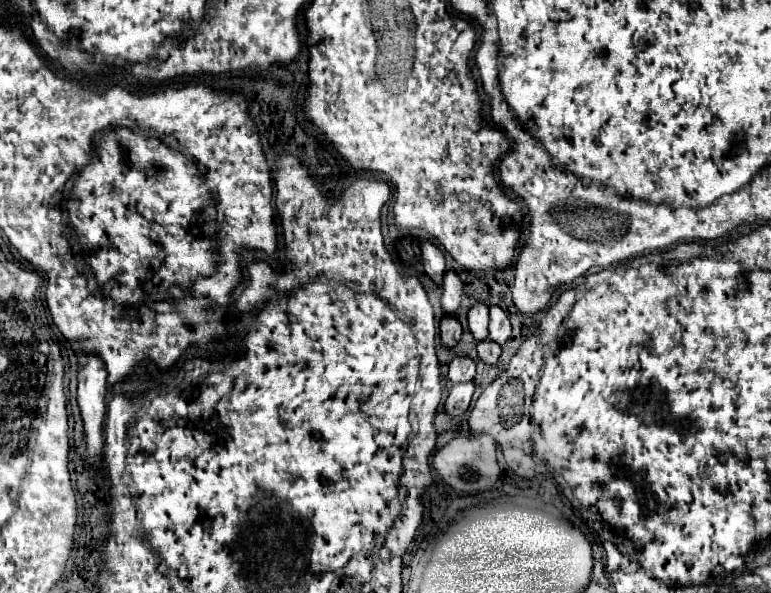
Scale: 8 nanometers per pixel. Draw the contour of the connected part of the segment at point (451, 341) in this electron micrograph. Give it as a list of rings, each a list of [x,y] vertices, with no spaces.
[[[444,315],[442,321],[440,321],[440,337],[442,337],[442,343],[446,347],[454,347],[458,341],[460,341],[460,335],[462,335],[462,325],[458,321],[456,315]]]

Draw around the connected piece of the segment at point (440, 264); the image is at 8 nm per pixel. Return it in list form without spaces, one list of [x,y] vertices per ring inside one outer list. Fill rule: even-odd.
[[[424,241],[422,243],[422,263],[424,263],[426,275],[432,277],[440,285],[442,283],[442,275],[446,271],[444,253],[432,241]]]

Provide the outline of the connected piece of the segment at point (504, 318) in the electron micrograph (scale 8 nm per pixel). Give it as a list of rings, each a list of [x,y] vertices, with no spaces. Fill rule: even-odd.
[[[498,305],[490,307],[490,339],[504,345],[510,337],[510,319],[506,311]]]

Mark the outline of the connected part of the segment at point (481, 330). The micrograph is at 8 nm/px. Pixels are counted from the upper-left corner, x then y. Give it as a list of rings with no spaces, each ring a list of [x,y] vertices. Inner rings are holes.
[[[476,303],[468,311],[468,323],[470,323],[470,331],[476,341],[482,341],[488,337],[488,307],[486,307],[486,303]]]

